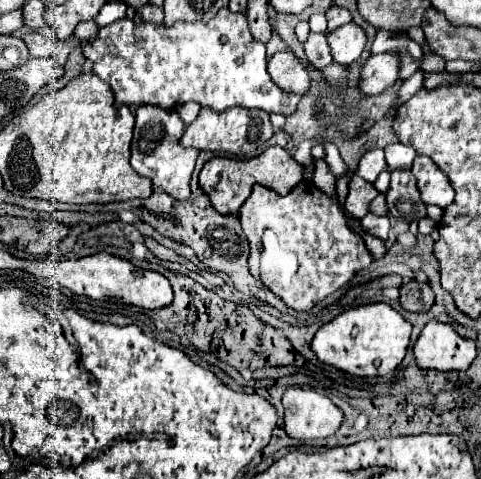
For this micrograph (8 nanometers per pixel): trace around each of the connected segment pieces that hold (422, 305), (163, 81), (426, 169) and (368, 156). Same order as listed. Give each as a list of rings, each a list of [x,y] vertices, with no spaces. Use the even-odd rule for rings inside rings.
[[[415,279],[401,285],[399,291],[401,291],[401,297],[399,297],[401,307],[407,311],[415,311],[415,313],[429,311],[435,301],[433,289],[429,285],[419,285],[419,281],[415,281]]]
[[[223,7],[209,21],[177,21],[171,27],[149,21],[135,23],[133,19],[125,17],[109,26],[99,27],[97,35],[83,45],[83,57],[93,63],[93,73],[111,85],[115,105],[155,105],[161,109],[175,109],[187,101],[195,101],[199,105],[211,107],[213,111],[225,111],[229,107],[257,107],[269,113],[275,111],[281,115],[291,115],[299,103],[297,93],[281,91],[271,81],[267,73],[265,45],[251,35],[247,17],[241,13],[231,13],[227,7]]]
[[[417,155],[413,161],[411,173],[417,179],[417,189],[419,189],[421,201],[425,205],[437,205],[441,209],[451,205],[455,191],[449,185],[447,175],[435,165],[435,161],[431,161],[429,157]]]
[[[371,149],[371,151],[367,151],[367,153],[361,157],[357,175],[361,175],[367,183],[375,183],[377,175],[379,175],[383,169],[385,169],[383,149]]]

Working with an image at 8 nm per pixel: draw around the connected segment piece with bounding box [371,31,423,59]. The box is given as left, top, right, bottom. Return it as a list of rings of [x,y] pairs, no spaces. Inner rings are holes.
[[[377,31],[375,41],[371,45],[371,53],[387,53],[387,51],[393,51],[393,53],[407,51],[417,59],[423,55],[421,47],[415,41],[411,41],[407,35],[395,35],[395,33],[387,33],[387,31]]]

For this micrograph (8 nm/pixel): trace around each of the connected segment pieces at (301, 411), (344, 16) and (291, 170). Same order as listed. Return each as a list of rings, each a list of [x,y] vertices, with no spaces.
[[[289,387],[282,403],[283,429],[293,439],[325,439],[335,435],[345,421],[345,413],[331,399],[311,389]]]
[[[333,5],[333,7],[327,11],[327,25],[329,25],[331,31],[337,29],[337,27],[341,27],[341,25],[347,25],[347,23],[351,23],[351,13],[349,13],[347,9]]]
[[[279,145],[269,147],[261,155],[253,157],[253,159],[247,159],[247,161],[213,157],[211,161],[205,163],[205,167],[199,173],[199,185],[201,185],[201,189],[211,199],[211,205],[219,213],[223,213],[223,215],[237,215],[239,209],[241,209],[241,205],[245,203],[245,199],[251,195],[251,187],[255,183],[267,185],[269,189],[273,189],[279,195],[287,195],[301,181],[303,181],[303,165],[299,165],[291,157],[291,153],[285,151]]]

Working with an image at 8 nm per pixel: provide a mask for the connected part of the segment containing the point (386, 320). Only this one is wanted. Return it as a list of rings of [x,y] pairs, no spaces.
[[[369,303],[355,309],[347,309],[333,321],[323,325],[313,341],[311,349],[319,361],[333,365],[345,373],[367,377],[367,375],[387,375],[405,357],[411,337],[411,323],[401,317],[387,303]]]

